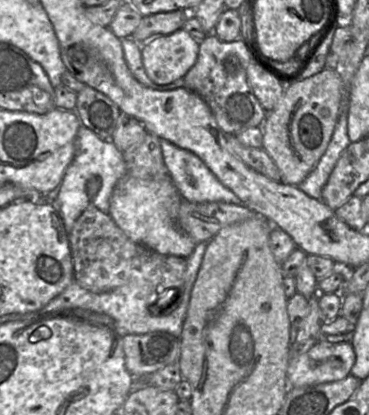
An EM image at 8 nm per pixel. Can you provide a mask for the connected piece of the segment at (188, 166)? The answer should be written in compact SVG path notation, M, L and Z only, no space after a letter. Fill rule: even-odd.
M160 139L163 161L181 197L192 203L225 202L243 205L241 200L192 152Z

